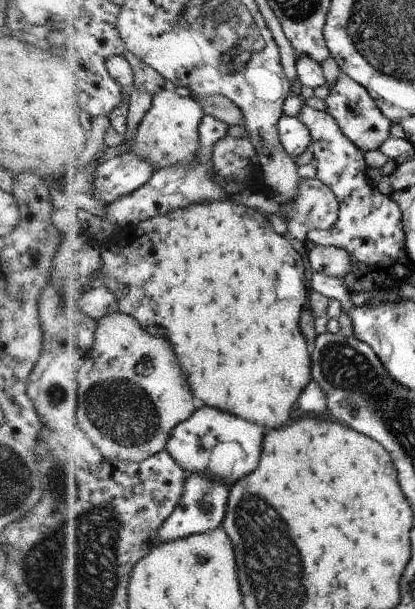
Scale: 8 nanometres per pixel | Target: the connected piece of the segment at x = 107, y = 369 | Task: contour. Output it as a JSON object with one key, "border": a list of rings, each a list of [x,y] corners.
{"border":[[[118,310],[99,320],[97,341],[79,375],[79,426],[108,460],[145,462],[168,450],[174,430],[197,413],[200,403],[190,385],[174,345],[166,337],[152,335],[130,313]]]}

